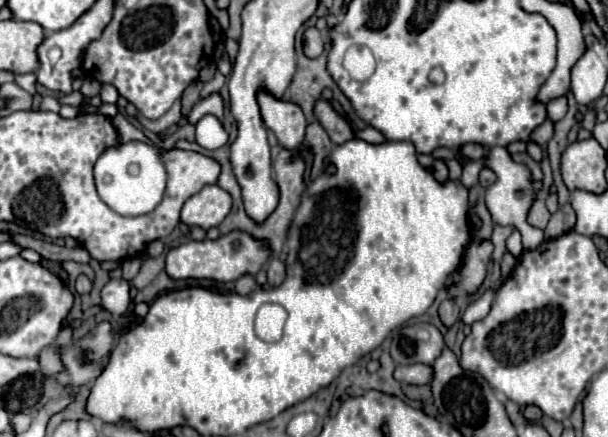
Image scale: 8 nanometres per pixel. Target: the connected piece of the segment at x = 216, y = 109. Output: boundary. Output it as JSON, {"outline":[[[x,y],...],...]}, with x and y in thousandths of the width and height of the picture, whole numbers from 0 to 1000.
{"outline":[[[347,211],[344,220],[331,224],[331,229],[317,243],[317,252],[314,252],[314,261],[311,261],[311,284],[324,284],[324,279],[327,279],[334,265],[340,265],[340,261],[350,261],[350,265],[357,265],[357,270],[367,279],[370,233],[367,233],[367,224],[363,224],[360,211]]]}

